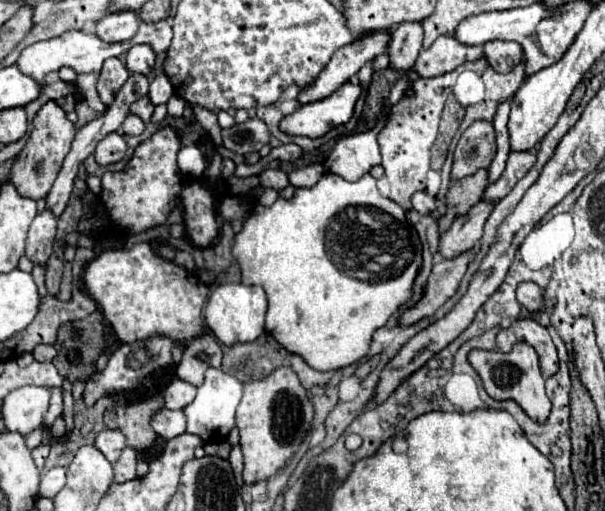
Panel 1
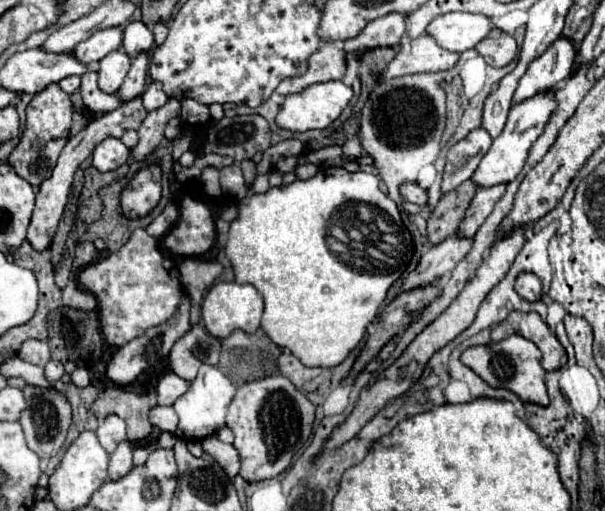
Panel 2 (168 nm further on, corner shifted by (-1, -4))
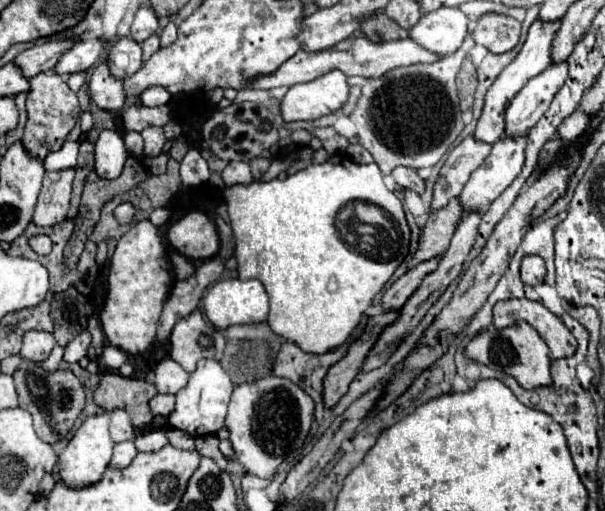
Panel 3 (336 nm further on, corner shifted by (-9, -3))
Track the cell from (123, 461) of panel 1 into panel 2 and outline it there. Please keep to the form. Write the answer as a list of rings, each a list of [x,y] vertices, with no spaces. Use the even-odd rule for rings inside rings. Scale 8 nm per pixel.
[[[123,440],[115,452],[111,454],[111,460],[109,460],[109,478],[115,480],[115,478],[121,478],[123,474],[127,474],[127,470],[131,470],[133,466],[133,458],[131,458],[131,442],[129,440]]]

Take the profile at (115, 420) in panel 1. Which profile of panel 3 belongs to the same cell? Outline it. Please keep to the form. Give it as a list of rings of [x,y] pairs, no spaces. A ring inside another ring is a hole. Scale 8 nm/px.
[[[103,375],[95,391],[95,403],[103,411],[125,409],[137,429],[151,423],[153,415],[149,409],[151,397],[157,395],[157,389],[139,379],[127,379],[119,375]]]

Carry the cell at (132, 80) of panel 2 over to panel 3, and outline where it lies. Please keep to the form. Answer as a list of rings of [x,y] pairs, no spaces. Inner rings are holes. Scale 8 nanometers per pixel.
[[[151,35],[149,39],[145,39],[145,41],[141,43],[141,47],[143,47],[143,61],[149,61],[149,57],[161,47],[161,45],[159,45],[159,37],[157,37],[157,35]]]

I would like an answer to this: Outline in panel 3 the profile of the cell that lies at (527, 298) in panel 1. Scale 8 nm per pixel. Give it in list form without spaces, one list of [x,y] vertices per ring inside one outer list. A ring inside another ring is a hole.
[[[527,255],[521,261],[521,281],[525,285],[539,285],[545,281],[545,263],[537,255]]]

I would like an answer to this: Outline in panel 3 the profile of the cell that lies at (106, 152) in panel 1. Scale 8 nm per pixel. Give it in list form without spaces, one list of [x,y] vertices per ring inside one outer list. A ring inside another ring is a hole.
[[[101,131],[95,143],[95,171],[103,179],[115,179],[123,171],[127,149],[123,135],[117,131]]]

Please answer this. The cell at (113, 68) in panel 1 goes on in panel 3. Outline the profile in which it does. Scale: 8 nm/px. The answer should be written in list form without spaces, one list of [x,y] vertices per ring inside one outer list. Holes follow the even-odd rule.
[[[119,39],[111,45],[107,65],[115,79],[127,79],[141,67],[141,47],[133,39]]]

